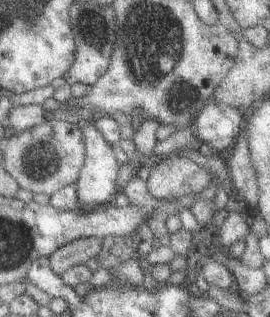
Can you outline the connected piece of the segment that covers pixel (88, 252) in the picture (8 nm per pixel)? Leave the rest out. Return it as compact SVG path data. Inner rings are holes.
M94 237L77 238L57 248L47 256L50 270L56 276L60 276L64 270L71 266L84 264L90 258L94 258L101 247L101 239Z

